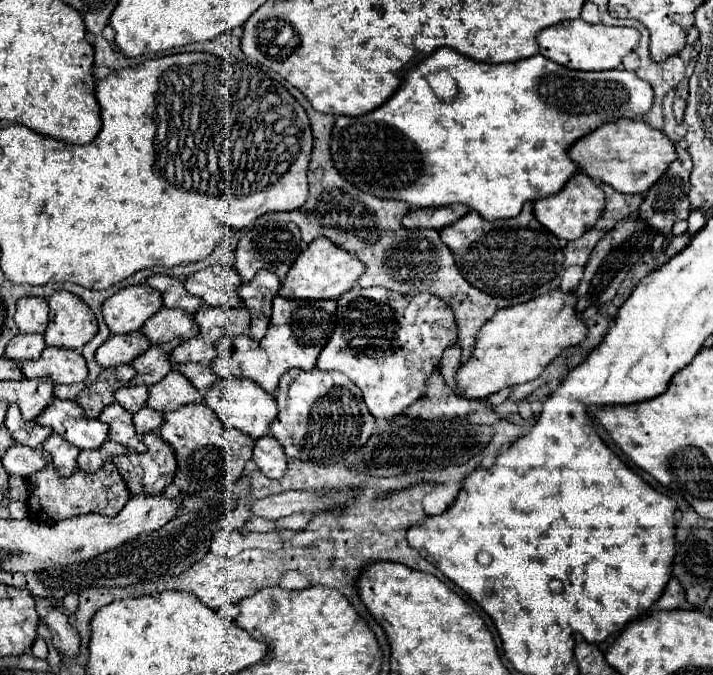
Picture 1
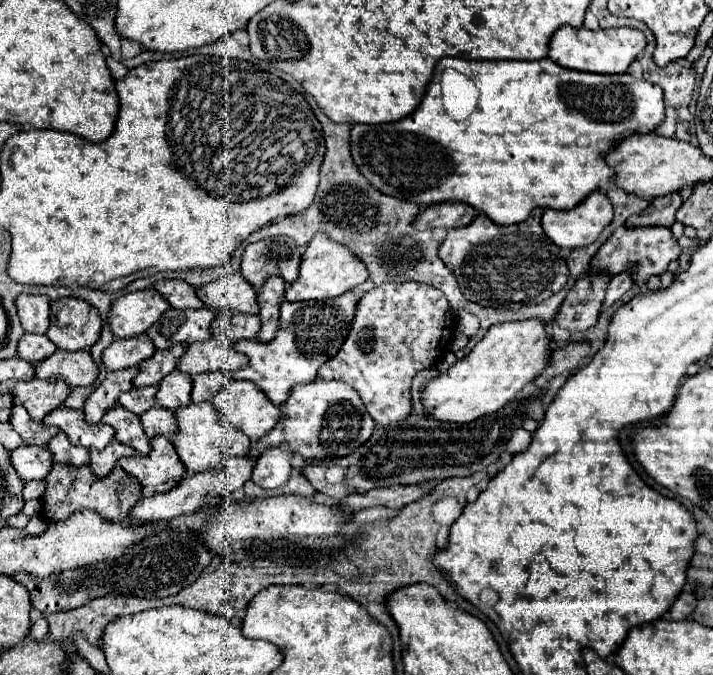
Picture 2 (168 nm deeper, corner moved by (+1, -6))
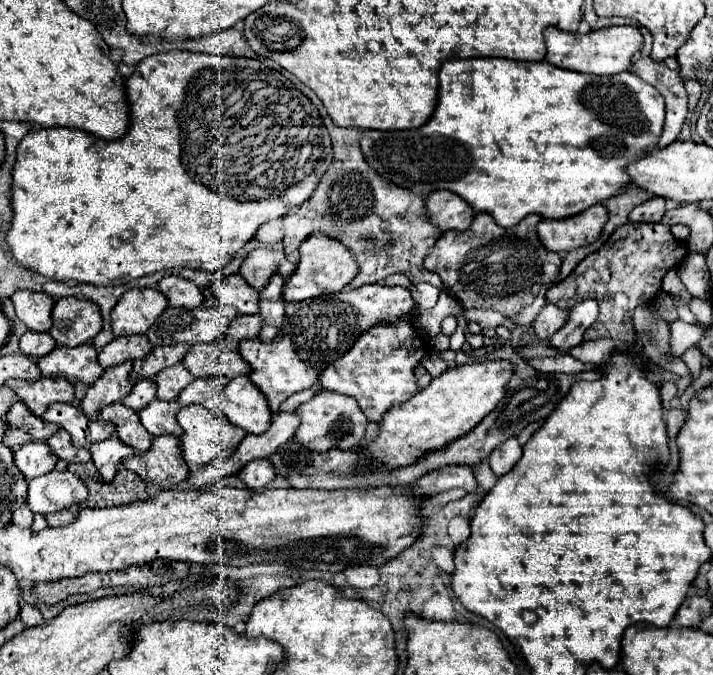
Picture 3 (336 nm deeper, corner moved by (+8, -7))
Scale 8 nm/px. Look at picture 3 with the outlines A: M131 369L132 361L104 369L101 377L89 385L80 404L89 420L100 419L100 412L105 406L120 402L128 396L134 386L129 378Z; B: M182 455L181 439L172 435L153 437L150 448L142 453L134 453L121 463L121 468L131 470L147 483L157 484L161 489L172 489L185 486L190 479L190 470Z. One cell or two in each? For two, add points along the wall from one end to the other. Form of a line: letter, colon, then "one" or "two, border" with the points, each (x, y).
A: one
B: one

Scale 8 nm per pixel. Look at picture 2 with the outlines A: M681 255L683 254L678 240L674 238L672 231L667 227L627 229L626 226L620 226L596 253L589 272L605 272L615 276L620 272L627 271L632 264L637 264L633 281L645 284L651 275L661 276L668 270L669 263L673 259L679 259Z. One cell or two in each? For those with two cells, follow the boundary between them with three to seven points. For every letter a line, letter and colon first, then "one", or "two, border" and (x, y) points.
A: one

